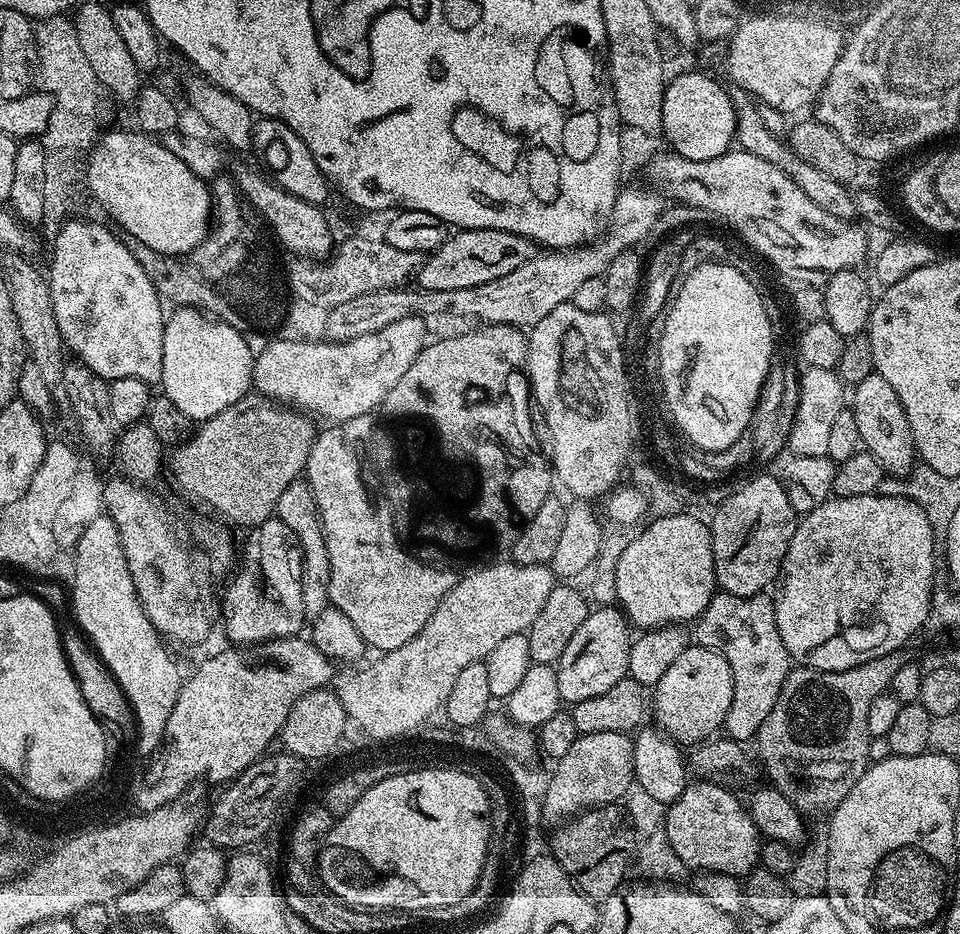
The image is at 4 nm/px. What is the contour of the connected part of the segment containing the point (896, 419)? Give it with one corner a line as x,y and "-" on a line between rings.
872,371
851,389
850,407
858,422
861,445
877,459
885,473
903,477
911,472
918,460
916,443
910,422
906,418
906,410
902,410
902,402
898,402
898,394
894,394
894,386
890,386
890,382
886,382
886,378
882,378
876,371

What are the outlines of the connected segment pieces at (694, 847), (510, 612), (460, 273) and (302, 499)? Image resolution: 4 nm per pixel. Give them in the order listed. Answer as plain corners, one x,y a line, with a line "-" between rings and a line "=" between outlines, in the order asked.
692,782
684,793
667,809
664,818
664,829
682,862
692,870
721,872
737,878
743,878
757,867
760,859
762,834
756,829
752,814
745,801
739,800
732,792
727,792
720,782
=
547,563
492,564
469,576
461,575
438,610
434,610
430,622
406,646
377,655
373,664
357,667
353,676
341,682
340,688
335,689
341,706
376,736
392,736
404,724
423,719
427,712
440,712
458,674
466,666
484,661
490,650
510,638
510,634
527,633
557,583
=
471,228
461,229
444,241
444,244
431,253
424,261
416,273
417,285
428,292
437,292
438,290
460,290
463,287
480,286
485,282
492,282
505,274
510,274
519,266
532,261
538,254
538,246
525,236
516,235
510,231
490,230
489,228
=
301,478
290,482
290,486
282,490
274,516
275,519
286,522
286,526
294,530
294,538
298,538
298,546
302,550
302,606
309,621
317,620
322,610
330,607
330,554
326,554
326,538
322,534
314,494
307,479

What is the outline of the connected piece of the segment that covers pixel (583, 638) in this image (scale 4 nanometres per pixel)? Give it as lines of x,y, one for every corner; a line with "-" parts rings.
596,606
589,611
586,622
578,626
562,658
554,665
558,674
558,694
565,705
582,702
582,698
595,698
610,690
614,682
628,676
628,659
632,649
628,628
629,621
619,607

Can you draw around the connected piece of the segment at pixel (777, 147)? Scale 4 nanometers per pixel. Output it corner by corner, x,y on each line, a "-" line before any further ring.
733,87
730,95
736,111
735,143
743,151
758,154
758,158
766,158
766,162
778,166
778,170
782,170
788,175
802,190
802,194
806,194
806,198
810,198
810,202
818,202
818,206
822,206
822,210
839,216
841,220
851,221
854,216
854,196
852,192
848,193
849,185
830,178
830,174
822,174
822,170
810,166
810,162
802,162
802,158
798,158
781,137
770,134
766,130
765,123
762,122
757,101
749,96
744,88

